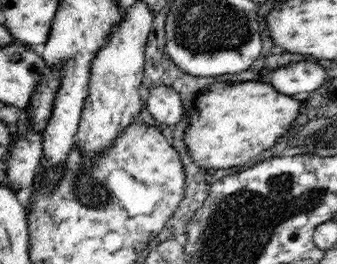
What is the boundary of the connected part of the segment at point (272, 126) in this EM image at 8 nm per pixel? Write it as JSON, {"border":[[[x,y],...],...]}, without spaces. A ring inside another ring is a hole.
{"border":[[[216,83],[198,95],[185,144],[192,160],[204,171],[237,168],[274,147],[278,139],[295,125],[299,116],[300,101],[278,93],[266,83]]]}

